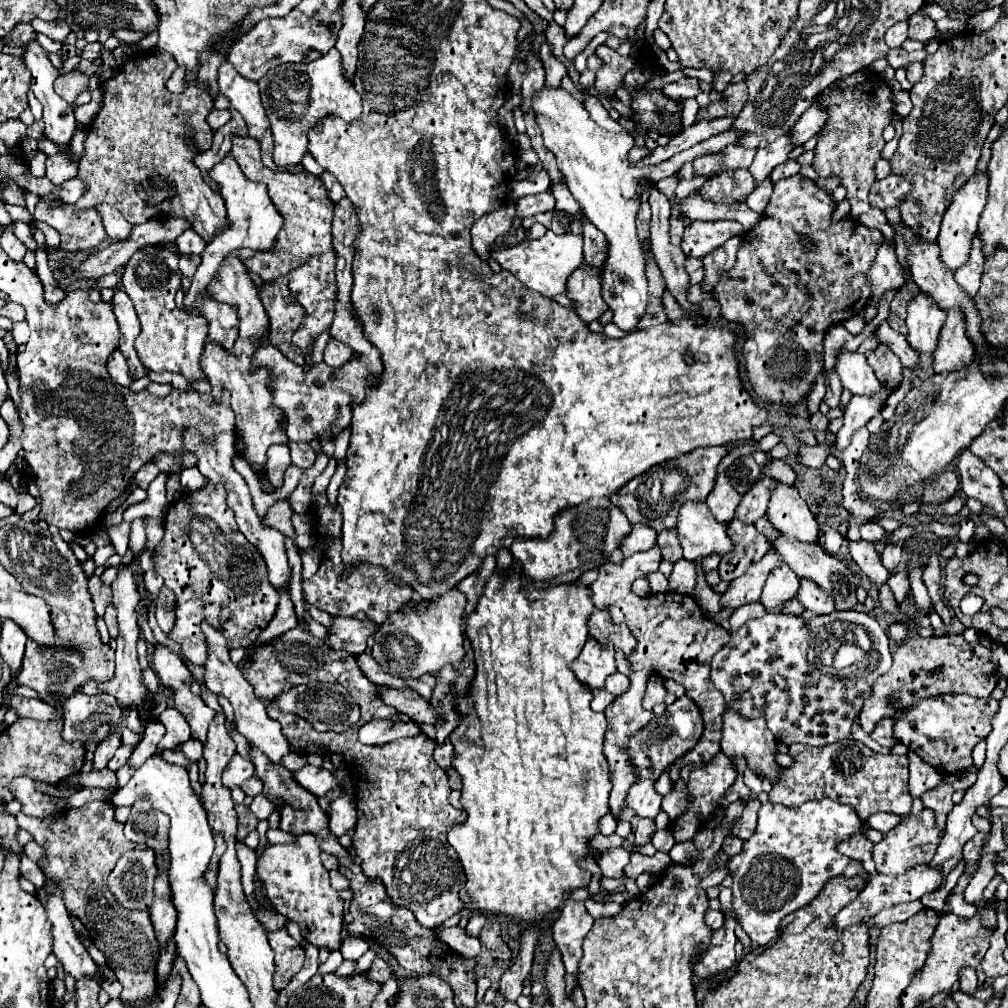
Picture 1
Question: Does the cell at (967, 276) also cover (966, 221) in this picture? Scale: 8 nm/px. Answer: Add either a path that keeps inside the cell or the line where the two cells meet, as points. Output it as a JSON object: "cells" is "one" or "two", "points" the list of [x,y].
{"cells":"two","points":[[953,272],[959,270],[960,267],[964,266],[964,263],[968,262],[968,255],[971,251],[972,239],[977,236]]}

